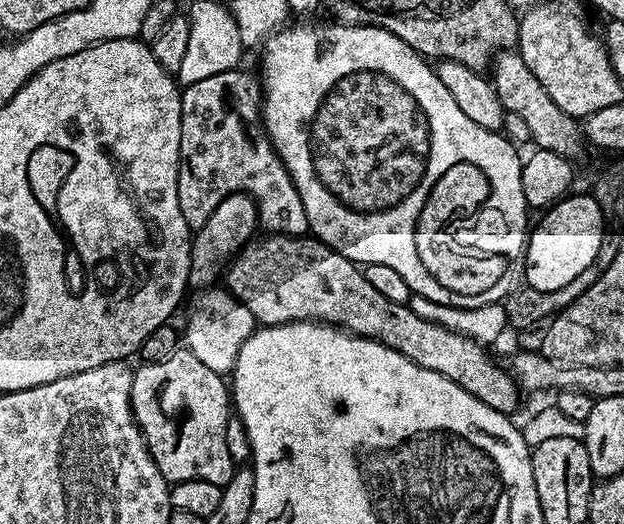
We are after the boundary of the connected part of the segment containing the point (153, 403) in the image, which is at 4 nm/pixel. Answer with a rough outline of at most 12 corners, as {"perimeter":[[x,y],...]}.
{"perimeter":[[188,350],[133,373],[131,406],[173,484],[225,485],[231,388]]}

